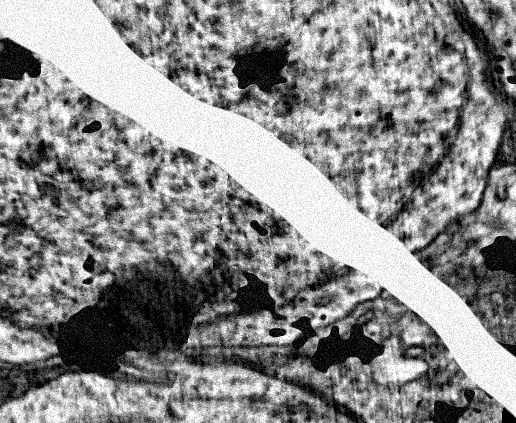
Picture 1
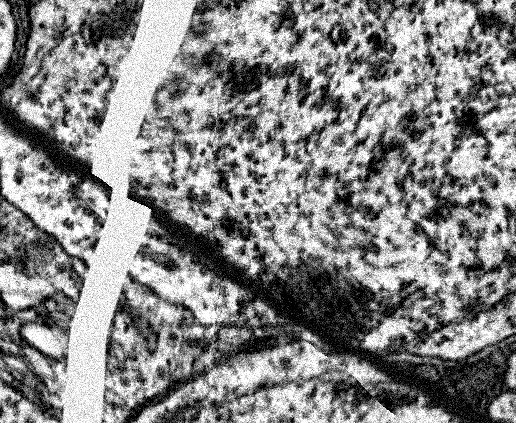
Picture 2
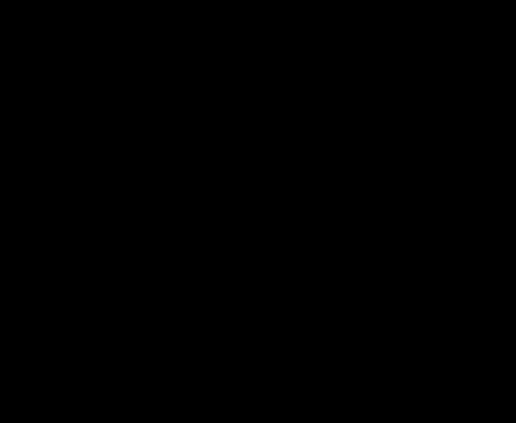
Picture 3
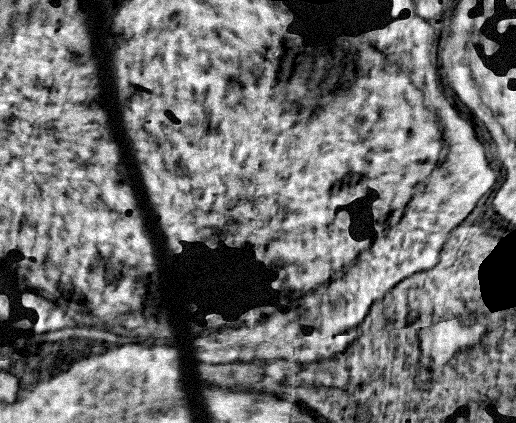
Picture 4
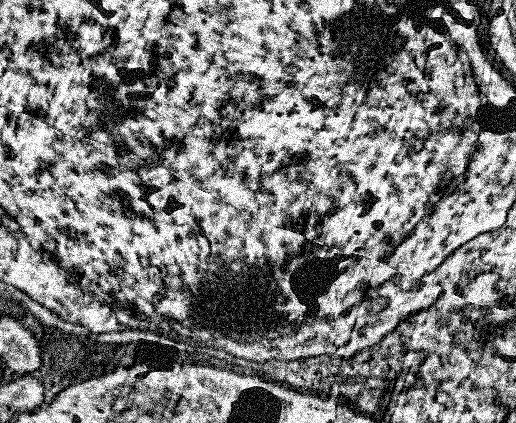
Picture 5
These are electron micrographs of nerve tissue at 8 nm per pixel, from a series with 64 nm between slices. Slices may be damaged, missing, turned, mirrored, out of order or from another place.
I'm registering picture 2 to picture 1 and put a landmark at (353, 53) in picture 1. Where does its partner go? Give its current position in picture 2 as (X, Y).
(161, 112)

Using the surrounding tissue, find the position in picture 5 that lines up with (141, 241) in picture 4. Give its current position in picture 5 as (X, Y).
(173, 249)

